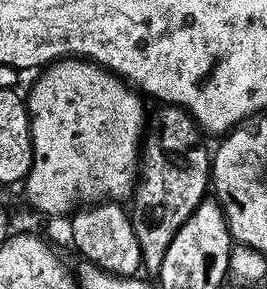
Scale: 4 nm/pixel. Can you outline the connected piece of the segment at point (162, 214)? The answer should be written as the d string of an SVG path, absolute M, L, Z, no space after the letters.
M161 105L156 108L158 111L152 112L151 118L147 123L147 134L143 139L143 146L141 149L141 157L139 160L139 170L137 172L137 182L133 189L131 196L131 218L133 220L133 228L135 229L135 237L139 237L139 245L141 246L141 257L143 261L144 270L150 273L160 271L163 265L163 257L167 253L167 249L171 245L171 241L175 241L175 233L179 233L179 225L183 225L183 221L187 221L187 217L191 217L191 213L195 213L195 209L202 201L207 198L207 192L211 187L211 147L205 144L206 136L203 134L197 122L190 117L182 107L174 107L172 105Z

